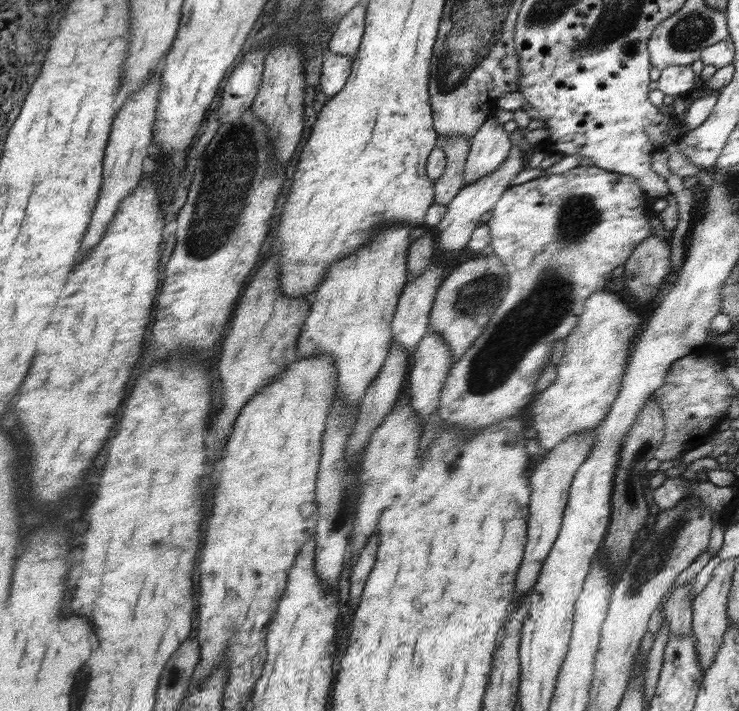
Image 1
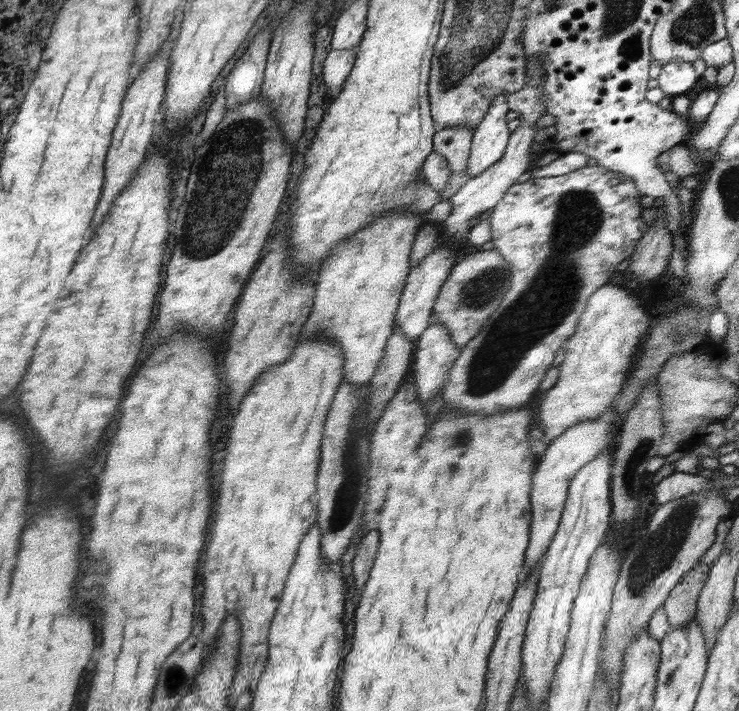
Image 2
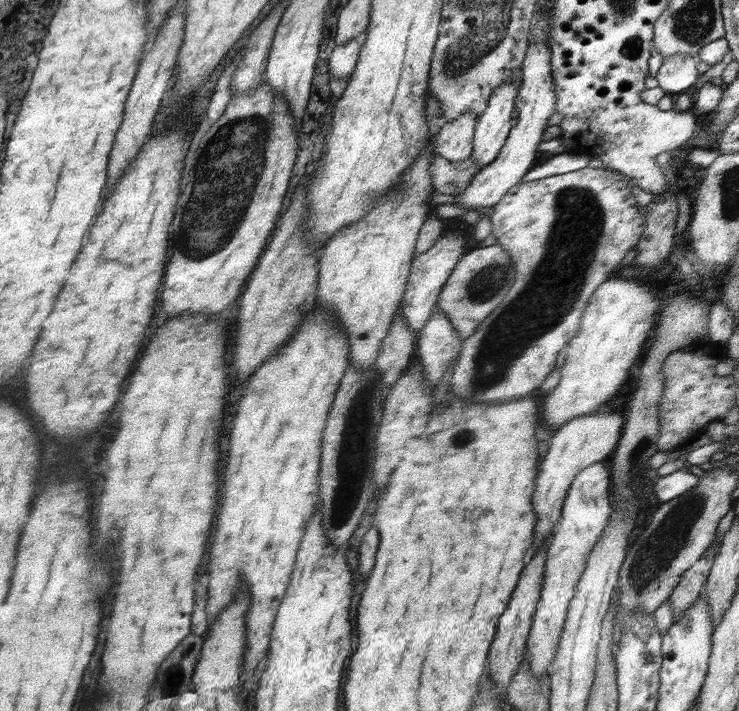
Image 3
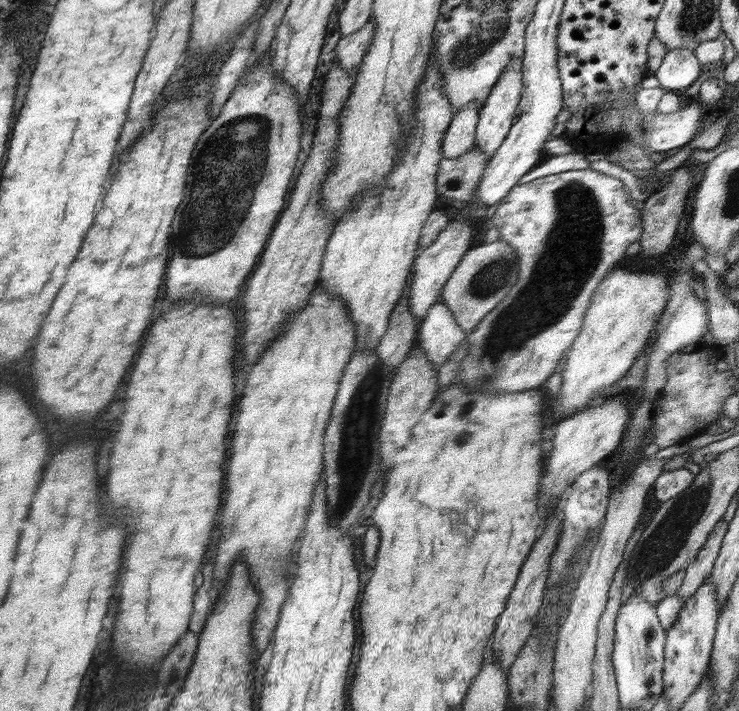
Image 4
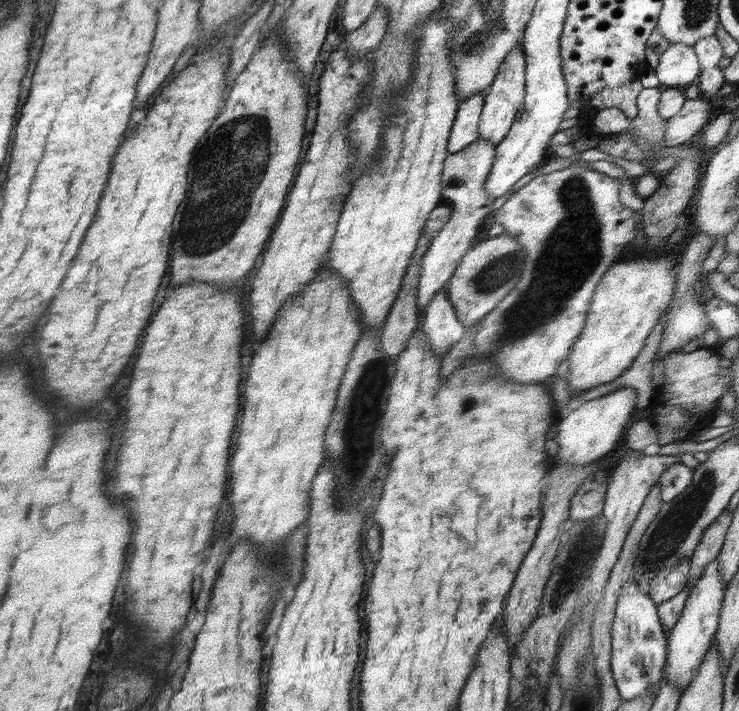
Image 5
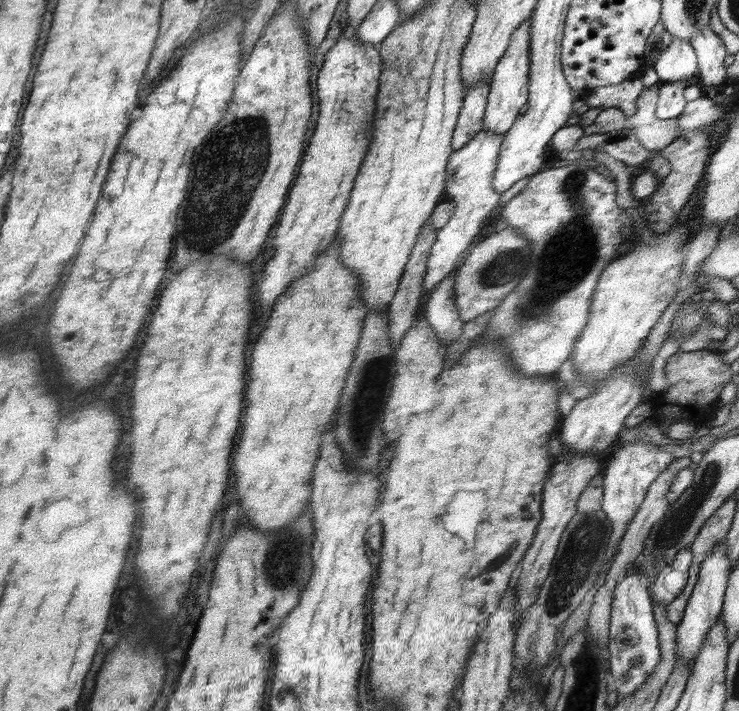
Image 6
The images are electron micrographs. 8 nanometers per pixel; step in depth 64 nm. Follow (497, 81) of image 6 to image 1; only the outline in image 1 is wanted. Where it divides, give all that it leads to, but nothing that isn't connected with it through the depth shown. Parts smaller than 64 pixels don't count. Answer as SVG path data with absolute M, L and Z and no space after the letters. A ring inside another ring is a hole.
M496 110L490 114L490 120L473 136L465 165L465 185L470 186L476 179L493 173L508 158L510 149L510 133L502 124L496 122Z

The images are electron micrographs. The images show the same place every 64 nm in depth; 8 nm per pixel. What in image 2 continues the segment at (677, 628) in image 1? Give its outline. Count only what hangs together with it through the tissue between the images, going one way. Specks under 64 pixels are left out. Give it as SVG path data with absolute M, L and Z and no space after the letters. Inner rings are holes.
M700 563L686 571L678 586L670 592L663 607L672 627L685 627L694 618L700 591L708 578L710 567L710 564Z

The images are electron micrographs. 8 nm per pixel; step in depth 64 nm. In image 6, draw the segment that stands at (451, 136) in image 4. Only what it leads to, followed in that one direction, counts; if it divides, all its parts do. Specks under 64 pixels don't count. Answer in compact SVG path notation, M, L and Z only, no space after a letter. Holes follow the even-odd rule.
M482 80L466 92L457 129L453 133L454 151L484 130L482 122L485 121L485 110L489 102L490 82L492 80Z

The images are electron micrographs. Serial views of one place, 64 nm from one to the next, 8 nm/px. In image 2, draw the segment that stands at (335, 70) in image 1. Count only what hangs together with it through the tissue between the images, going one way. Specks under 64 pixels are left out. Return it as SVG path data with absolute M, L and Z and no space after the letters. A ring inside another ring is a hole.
M357 47L350 50L331 50L323 63L322 76L325 85L331 90L342 87L348 81L356 61Z

